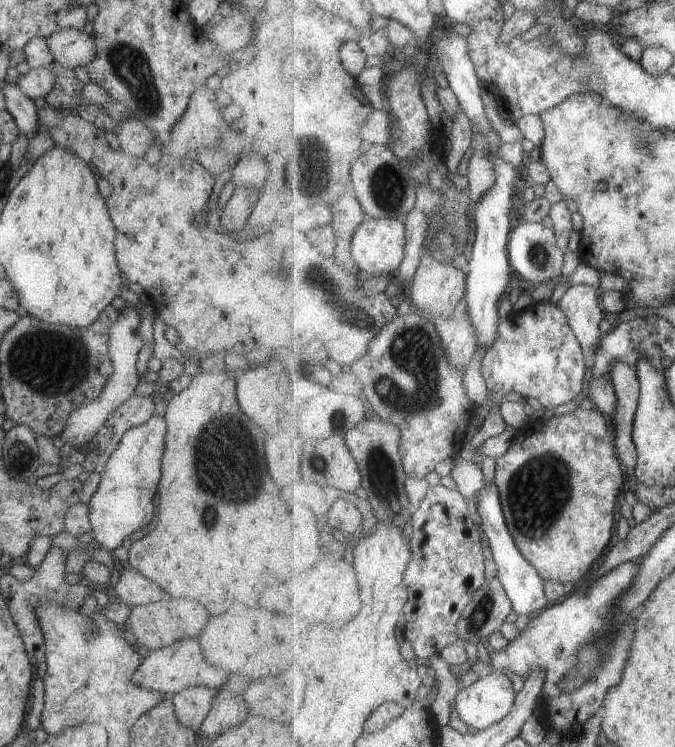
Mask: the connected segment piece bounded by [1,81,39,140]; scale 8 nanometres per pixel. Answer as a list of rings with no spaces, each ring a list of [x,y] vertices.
[[[4,81],[1,84],[1,89],[5,96],[6,109],[14,117],[19,132],[26,134],[30,140],[38,132],[37,118],[39,110],[34,105],[34,101],[20,90],[17,82],[7,83]]]

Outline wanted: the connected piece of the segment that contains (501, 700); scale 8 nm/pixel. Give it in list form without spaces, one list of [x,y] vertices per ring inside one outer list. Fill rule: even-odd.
[[[494,671],[491,675],[476,681],[472,686],[463,686],[460,689],[456,698],[456,710],[468,727],[472,726],[481,731],[504,720],[513,711],[518,695],[519,692],[516,692],[514,682],[508,676],[508,672]]]

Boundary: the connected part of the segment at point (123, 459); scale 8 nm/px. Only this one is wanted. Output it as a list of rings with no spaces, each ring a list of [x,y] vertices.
[[[154,414],[144,424],[127,430],[120,444],[111,452],[98,490],[89,502],[89,519],[93,526],[95,545],[113,552],[136,530],[153,525],[156,510],[152,498],[161,479],[166,433],[165,418]]]

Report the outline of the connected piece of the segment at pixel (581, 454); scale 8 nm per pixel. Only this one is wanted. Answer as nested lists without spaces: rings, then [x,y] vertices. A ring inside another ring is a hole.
[[[580,408],[567,415],[553,416],[544,424],[542,430],[540,430],[540,426],[532,428],[529,425],[522,428],[517,434],[512,448],[502,458],[496,460],[497,468],[494,482],[500,487],[510,530],[516,537],[518,546],[524,553],[524,556],[536,566],[546,581],[558,581],[559,583],[570,585],[580,584],[584,577],[588,576],[586,574],[594,568],[594,564],[609,550],[608,546],[610,546],[610,542],[614,538],[614,530],[616,530],[616,506],[619,506],[618,498],[620,498],[624,480],[627,480],[627,478],[624,478],[624,464],[620,462],[620,456],[616,452],[614,436],[616,436],[616,430],[610,428],[610,422],[602,414],[602,411],[599,409],[591,411]]]

